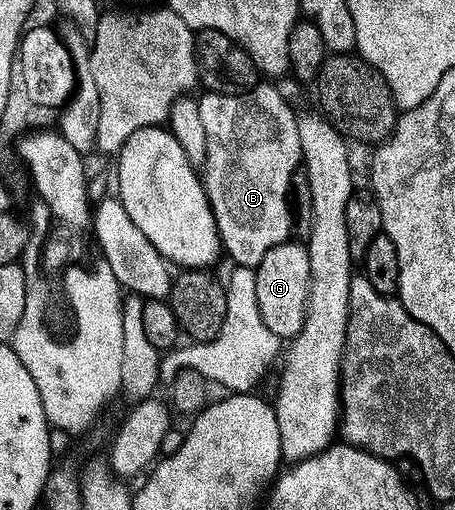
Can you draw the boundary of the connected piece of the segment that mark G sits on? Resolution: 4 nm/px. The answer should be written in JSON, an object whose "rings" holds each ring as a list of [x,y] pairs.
{"rings":[[[288,241],[269,249],[265,257],[261,257],[258,267],[254,268],[257,281],[257,307],[261,309],[261,319],[280,341],[290,341],[297,333],[301,333],[301,325],[305,325],[307,316],[307,298],[311,292],[311,266],[306,246],[299,241]]]}

